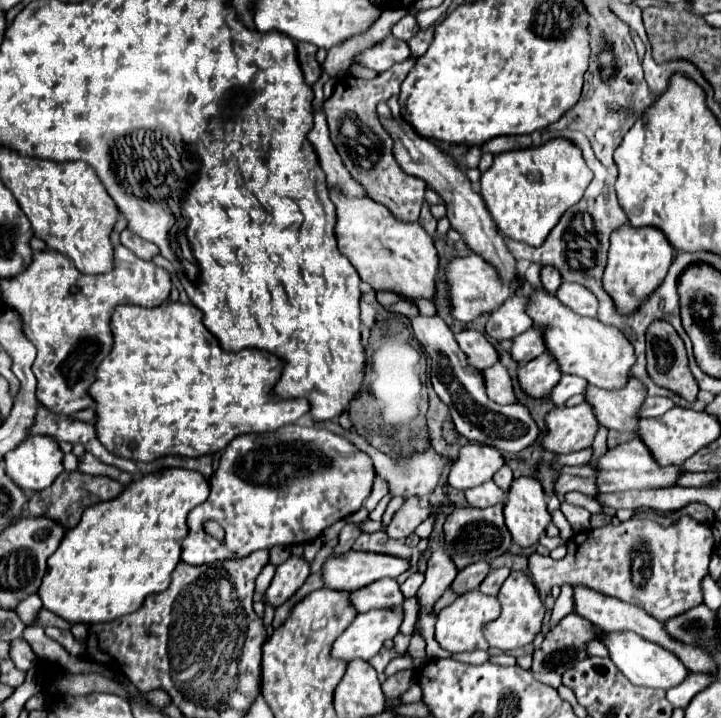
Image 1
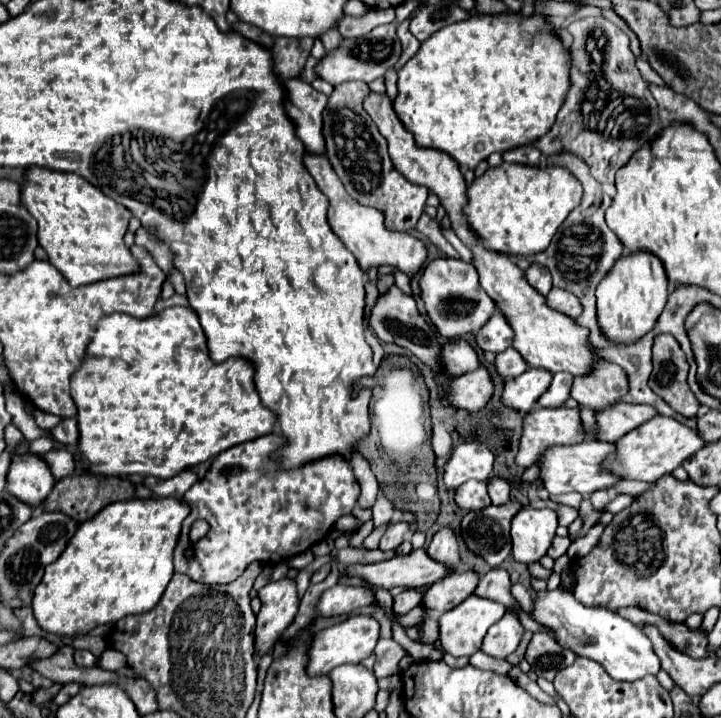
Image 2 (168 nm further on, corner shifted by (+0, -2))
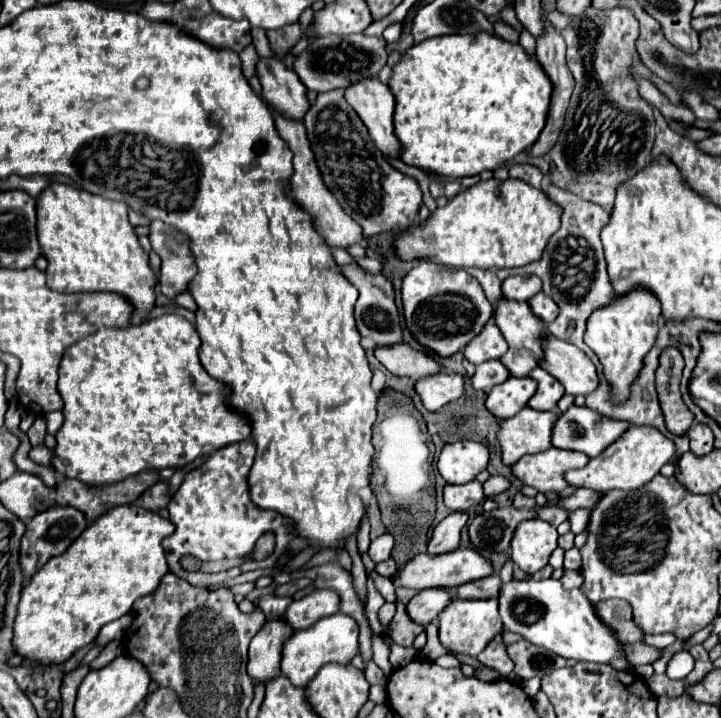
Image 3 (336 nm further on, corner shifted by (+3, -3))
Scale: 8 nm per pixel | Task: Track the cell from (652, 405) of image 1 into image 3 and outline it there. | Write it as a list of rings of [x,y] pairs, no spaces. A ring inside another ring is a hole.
[[[572,405],[558,415],[552,427],[552,445],[556,449],[580,451],[588,457],[596,457],[626,429],[628,423],[602,417],[588,407]]]

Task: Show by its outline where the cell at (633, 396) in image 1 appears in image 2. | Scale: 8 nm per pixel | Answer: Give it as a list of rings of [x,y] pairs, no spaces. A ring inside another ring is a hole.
[[[601,360],[595,364],[589,376],[575,378],[571,396],[579,402],[579,406],[599,412],[617,404],[627,392],[629,392],[629,382],[621,366]]]

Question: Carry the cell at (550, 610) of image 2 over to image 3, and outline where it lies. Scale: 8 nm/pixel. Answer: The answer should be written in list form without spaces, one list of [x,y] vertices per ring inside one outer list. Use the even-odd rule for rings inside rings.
[[[510,581],[502,583],[500,595],[500,617],[504,629],[522,635],[522,639],[546,647],[548,651],[590,663],[608,663],[614,669],[628,671],[630,663],[624,659],[622,643],[616,641],[614,633],[598,619],[592,603],[582,595],[580,589],[566,591],[560,581]]]

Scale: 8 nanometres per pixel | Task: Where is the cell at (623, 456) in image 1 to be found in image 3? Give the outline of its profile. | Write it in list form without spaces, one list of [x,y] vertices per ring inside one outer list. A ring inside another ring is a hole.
[[[552,447],[542,453],[524,455],[516,461],[516,465],[510,465],[510,471],[522,485],[530,485],[542,493],[556,493],[568,487],[564,473],[584,467],[586,461],[588,457],[578,451],[560,451]]]

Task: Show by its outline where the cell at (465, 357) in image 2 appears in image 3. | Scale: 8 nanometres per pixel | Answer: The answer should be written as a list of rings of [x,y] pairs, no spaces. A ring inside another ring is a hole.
[[[392,345],[392,347],[374,347],[374,357],[392,373],[398,377],[410,377],[420,379],[426,375],[440,373],[438,363],[428,357],[426,351],[416,351],[408,345]]]

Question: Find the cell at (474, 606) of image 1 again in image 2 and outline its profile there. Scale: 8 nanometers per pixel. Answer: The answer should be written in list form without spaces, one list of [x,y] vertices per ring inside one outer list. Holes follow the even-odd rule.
[[[471,594],[467,600],[463,600],[459,606],[451,608],[449,612],[445,612],[439,618],[439,642],[441,642],[443,650],[455,658],[473,656],[475,652],[481,650],[481,644],[483,644],[483,638],[485,638],[489,626],[499,622],[503,614],[505,614],[503,604],[479,598],[477,594]]]

